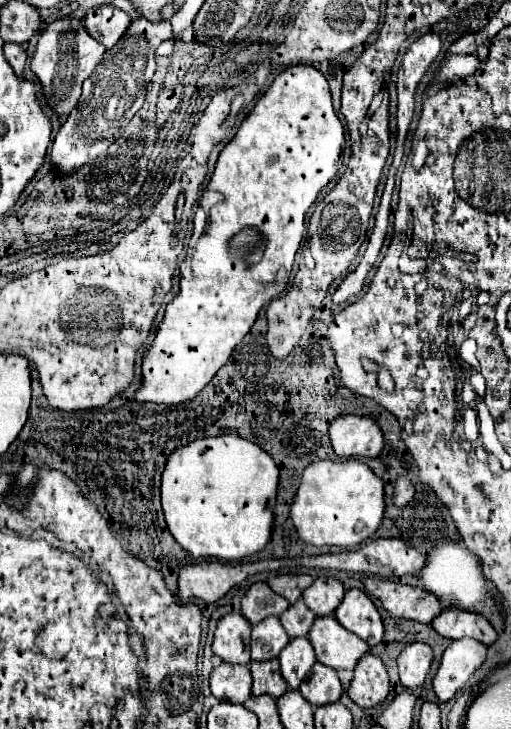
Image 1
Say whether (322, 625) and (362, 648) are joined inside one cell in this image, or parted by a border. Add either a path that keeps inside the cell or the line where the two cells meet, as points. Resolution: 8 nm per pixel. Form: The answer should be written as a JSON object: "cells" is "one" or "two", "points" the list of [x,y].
{"cells":"one","points":[[339,648]]}

